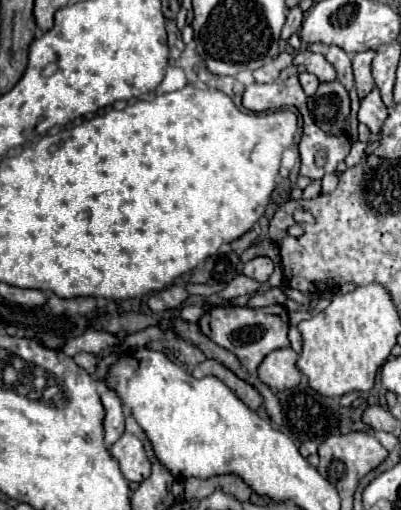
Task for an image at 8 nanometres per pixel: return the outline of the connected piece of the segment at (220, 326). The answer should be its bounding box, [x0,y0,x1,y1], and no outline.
[199,304,289,374]

